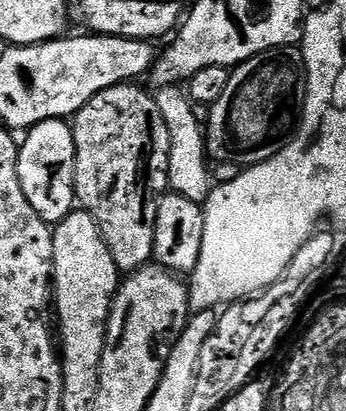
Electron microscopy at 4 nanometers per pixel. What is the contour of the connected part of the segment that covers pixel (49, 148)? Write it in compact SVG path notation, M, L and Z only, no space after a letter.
M64 119L59 121L43 121L27 130L25 137L28 138L22 141L22 144L19 146L18 179L22 183L22 191L26 195L30 207L34 207L34 211L38 211L38 215L48 226L55 227L59 221L66 219L66 215L74 212L74 206L77 204L76 148L74 147L72 127Z

